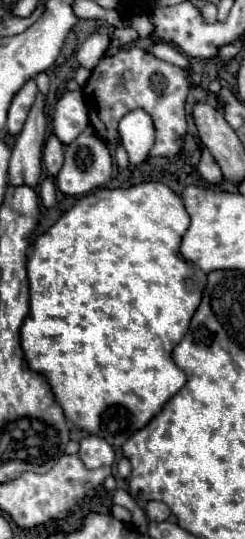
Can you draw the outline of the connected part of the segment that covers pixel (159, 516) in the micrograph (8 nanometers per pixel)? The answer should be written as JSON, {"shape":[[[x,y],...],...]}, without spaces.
{"shape":[[[147,502],[145,514],[151,522],[163,522],[169,518],[171,510],[169,510],[169,506],[165,506],[165,502]]]}

